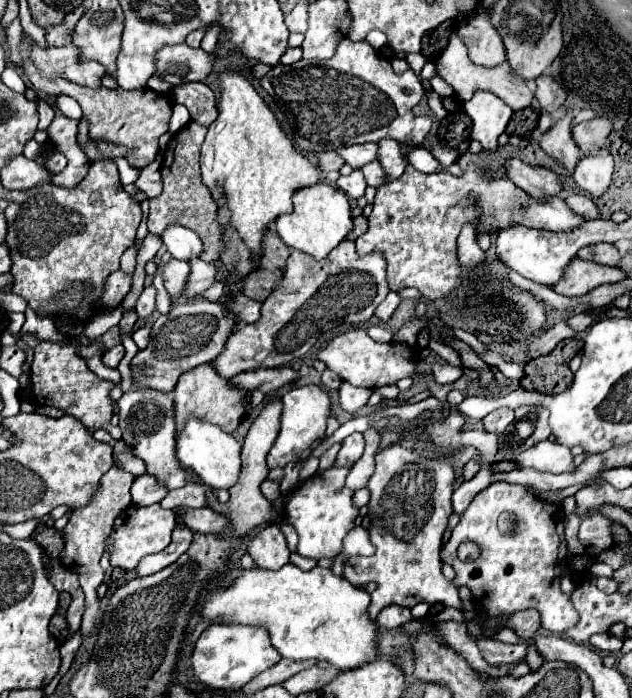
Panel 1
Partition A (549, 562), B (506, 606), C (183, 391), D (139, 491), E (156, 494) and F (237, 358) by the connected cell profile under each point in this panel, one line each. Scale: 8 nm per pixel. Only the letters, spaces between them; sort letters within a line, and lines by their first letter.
A B
C
D E
F

